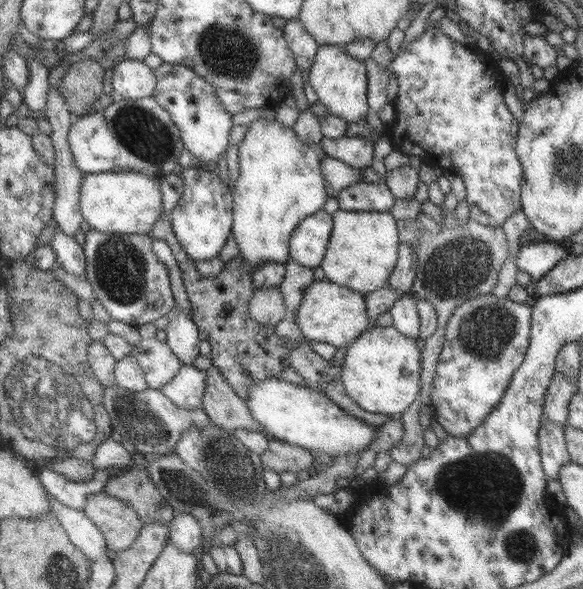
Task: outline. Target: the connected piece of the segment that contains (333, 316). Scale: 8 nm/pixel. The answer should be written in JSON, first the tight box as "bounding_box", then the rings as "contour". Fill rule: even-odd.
{"bounding_box":[294,278,369,349],"contour":[[[326,278],[321,281],[315,280],[304,291],[298,310],[294,314],[294,323],[298,325],[306,341],[326,343],[337,349],[348,346],[369,326],[364,295],[338,286]]]}

